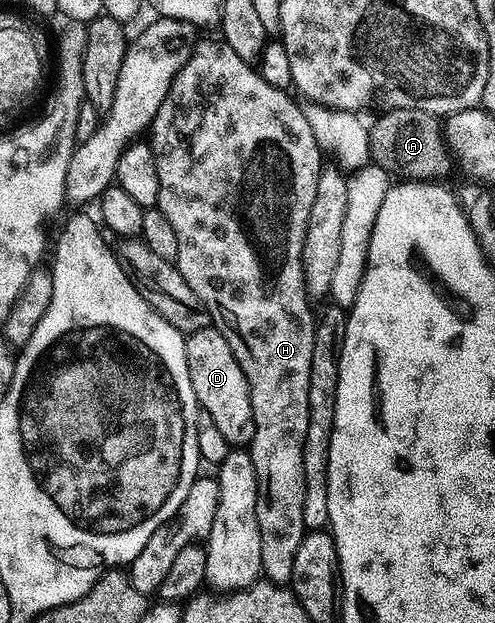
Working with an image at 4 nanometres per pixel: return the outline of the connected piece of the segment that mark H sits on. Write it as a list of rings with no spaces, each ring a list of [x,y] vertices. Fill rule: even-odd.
[[[222,41],[216,43],[197,42],[196,50],[182,65],[182,69],[174,77],[170,89],[166,93],[166,101],[158,105],[158,113],[150,128],[150,146],[156,164],[158,165],[158,201],[156,207],[170,221],[174,233],[178,237],[178,257],[174,260],[177,269],[186,277],[186,285],[194,289],[194,297],[202,301],[208,310],[211,326],[217,327],[226,337],[230,345],[230,353],[234,353],[234,361],[242,365],[242,373],[246,373],[246,385],[250,385],[250,397],[254,409],[254,437],[250,444],[250,454],[254,461],[254,473],[258,485],[258,537],[262,537],[263,578],[270,583],[281,585],[291,584],[294,573],[294,557],[298,553],[298,545],[302,545],[306,528],[302,521],[302,505],[306,501],[306,473],[304,472],[304,446],[306,445],[306,429],[310,413],[310,373],[314,357],[314,333],[316,332],[317,316],[312,316],[313,300],[308,298],[308,289],[302,271],[302,245],[306,241],[306,221],[310,221],[310,208],[314,205],[314,192],[318,190],[318,177],[322,166],[322,149],[314,137],[314,129],[310,129],[310,121],[305,108],[295,103],[288,91],[274,89],[267,81],[262,81],[259,70],[249,60],[238,57],[230,45]]]

